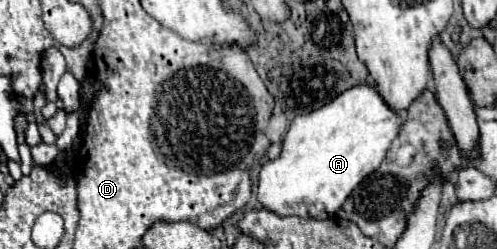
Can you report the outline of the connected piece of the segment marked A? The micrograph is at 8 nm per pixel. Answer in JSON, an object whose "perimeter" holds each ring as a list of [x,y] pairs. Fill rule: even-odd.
{"perimeter":[[[352,86],[330,104],[292,120],[282,154],[260,170],[258,200],[278,216],[332,218],[350,192],[380,166],[400,126],[402,114],[386,106],[376,86]]]}

